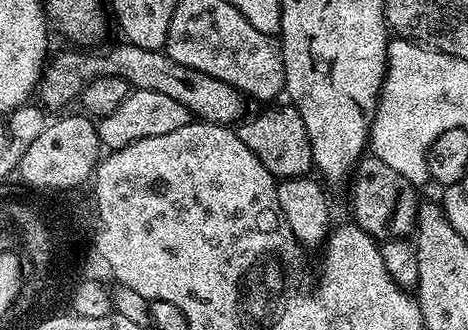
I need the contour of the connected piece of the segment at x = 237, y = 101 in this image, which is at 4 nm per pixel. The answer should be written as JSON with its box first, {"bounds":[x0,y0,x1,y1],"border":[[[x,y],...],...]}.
{"bounds":[37,43,244,126],"border":[[[118,43],[119,45],[100,44],[86,51],[63,53],[55,62],[46,66],[45,72],[37,86],[37,97],[48,110],[63,111],[71,100],[78,98],[83,86],[98,77],[120,77],[131,89],[145,91],[161,91],[161,95],[169,95],[169,99],[177,99],[198,120],[210,121],[212,125],[234,126],[244,116],[244,94],[234,89],[221,79],[213,79],[213,75],[205,75],[193,67],[185,67],[185,63],[177,63],[165,51],[146,49],[136,45]]]}

